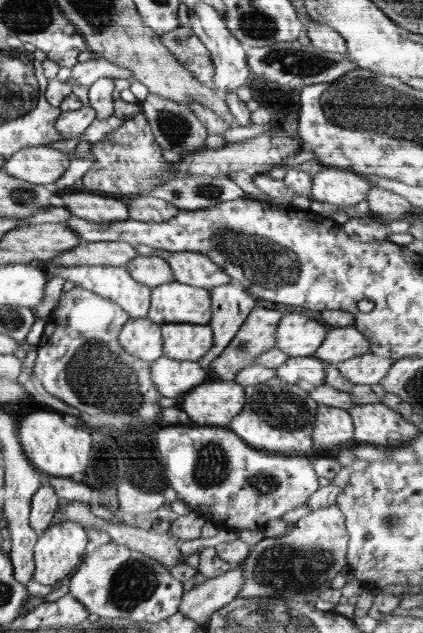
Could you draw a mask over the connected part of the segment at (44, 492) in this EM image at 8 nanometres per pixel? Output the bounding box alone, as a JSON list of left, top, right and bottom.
[30,483,58,534]

